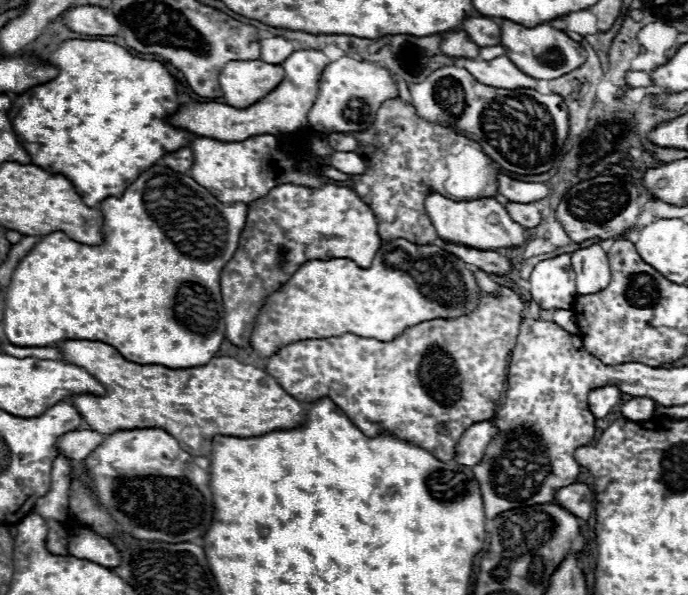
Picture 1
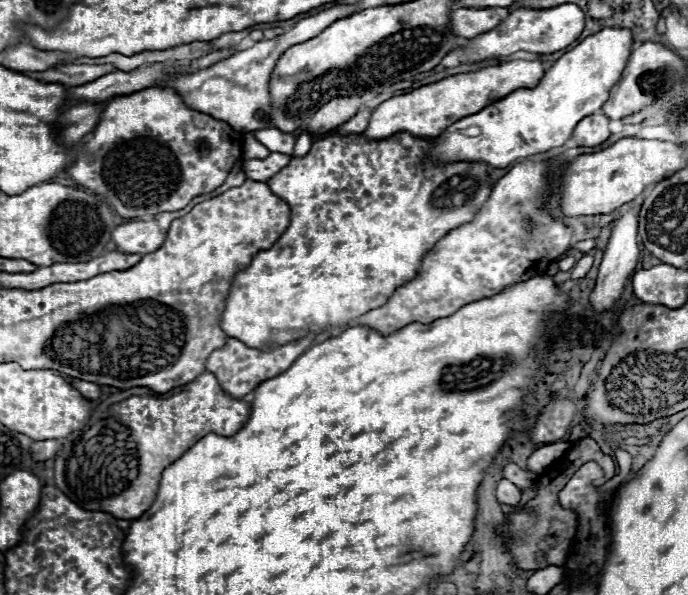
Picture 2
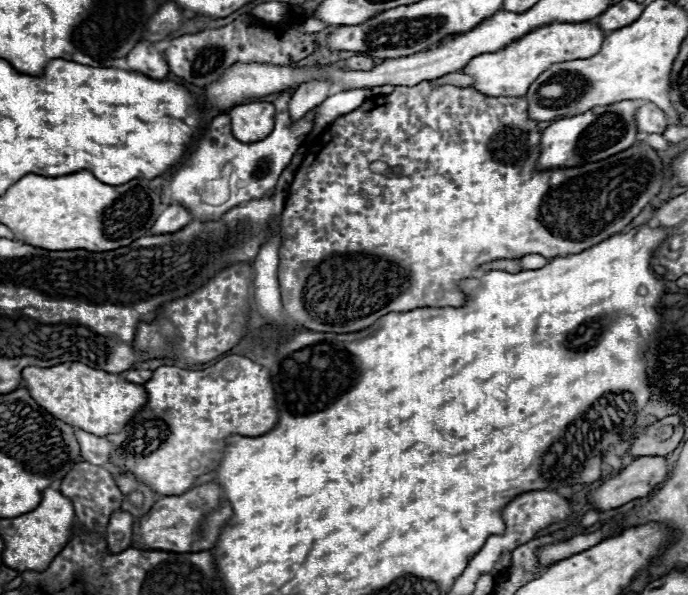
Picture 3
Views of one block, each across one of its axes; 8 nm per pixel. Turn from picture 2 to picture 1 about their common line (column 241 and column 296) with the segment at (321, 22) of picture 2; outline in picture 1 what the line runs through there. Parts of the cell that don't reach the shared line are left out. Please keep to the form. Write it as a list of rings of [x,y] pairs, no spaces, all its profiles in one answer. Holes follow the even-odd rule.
[[[296,50],[292,52],[284,62],[284,80],[274,88],[266,98],[260,102],[248,106],[248,108],[232,108],[228,104],[218,104],[218,102],[208,102],[208,104],[196,104],[196,102],[186,102],[176,116],[170,118],[170,122],[178,128],[190,130],[192,134],[198,136],[208,136],[224,142],[234,142],[234,140],[246,140],[256,134],[282,134],[282,132],[298,132],[308,126],[306,114],[314,106],[314,100],[318,96],[318,82],[322,76],[322,68],[326,68],[330,60],[320,52],[320,50]]]

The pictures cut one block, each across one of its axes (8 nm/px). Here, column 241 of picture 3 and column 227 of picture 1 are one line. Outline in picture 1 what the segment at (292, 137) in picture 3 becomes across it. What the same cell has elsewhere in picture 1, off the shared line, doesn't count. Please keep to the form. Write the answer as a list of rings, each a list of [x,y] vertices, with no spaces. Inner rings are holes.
[[[274,134],[250,136],[244,142],[220,142],[214,138],[194,138],[190,142],[194,152],[194,164],[190,176],[202,184],[210,194],[226,204],[250,204],[278,184],[310,184],[310,188],[320,188],[324,182],[320,174],[304,174],[298,170],[298,160],[290,158],[284,146]]]

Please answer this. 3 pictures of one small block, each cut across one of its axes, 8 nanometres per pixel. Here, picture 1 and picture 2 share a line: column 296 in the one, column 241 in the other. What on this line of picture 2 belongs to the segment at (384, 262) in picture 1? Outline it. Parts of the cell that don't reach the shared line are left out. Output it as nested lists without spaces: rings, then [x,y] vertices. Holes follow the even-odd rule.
[[[336,132],[316,140],[312,144],[312,150],[304,156],[304,158],[292,158],[290,164],[286,168],[282,168],[274,178],[268,180],[270,190],[284,198],[290,208],[292,208],[292,216],[290,216],[290,226],[288,230],[280,236],[280,240],[270,248],[270,250],[262,250],[254,256],[254,260],[248,264],[248,268],[244,268],[242,272],[238,272],[230,284],[230,292],[226,298],[226,306],[224,306],[224,314],[220,318],[220,328],[230,336],[230,338],[238,338],[244,344],[248,344],[250,348],[264,348],[266,344],[286,344],[288,340],[296,340],[302,338],[310,332],[322,332],[326,328],[338,328],[338,326],[346,326],[350,320],[354,320],[356,316],[362,316],[364,312],[372,310],[372,308],[380,308],[388,302],[388,298],[392,296],[392,292],[400,286],[406,284],[410,278],[414,278],[420,270],[420,262],[422,256],[442,238],[446,236],[450,230],[458,228],[460,224],[466,224],[474,218],[474,214],[480,210],[480,206],[486,202],[486,198],[490,196],[492,190],[492,180],[486,172],[486,164],[476,164],[476,162],[454,162],[454,164],[446,164],[446,166],[438,166],[434,162],[426,162],[422,164],[422,160],[426,158],[426,150],[430,148],[432,138],[414,138],[406,132],[394,134],[386,140],[366,140],[360,134],[352,134],[352,136],[340,136]]]

